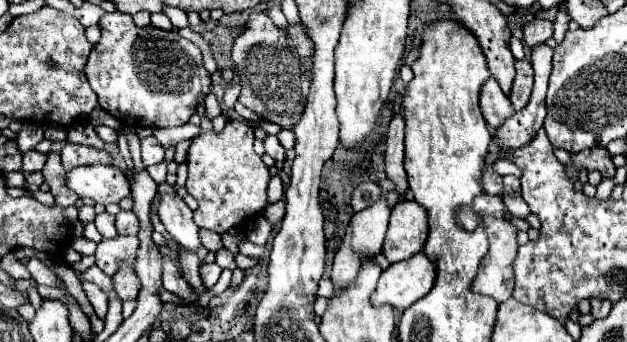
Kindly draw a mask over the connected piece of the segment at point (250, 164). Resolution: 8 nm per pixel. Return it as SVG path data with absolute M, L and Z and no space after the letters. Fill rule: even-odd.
M229 120L221 132L209 130L209 132L199 132L195 138L191 138L191 148L187 156L189 178L185 188L199 204L199 208L195 210L195 224L199 228L207 228L223 234L229 228L235 228L241 220L255 218L267 206L267 184L271 176L263 160L255 154L253 140L255 140L253 128L239 120Z

